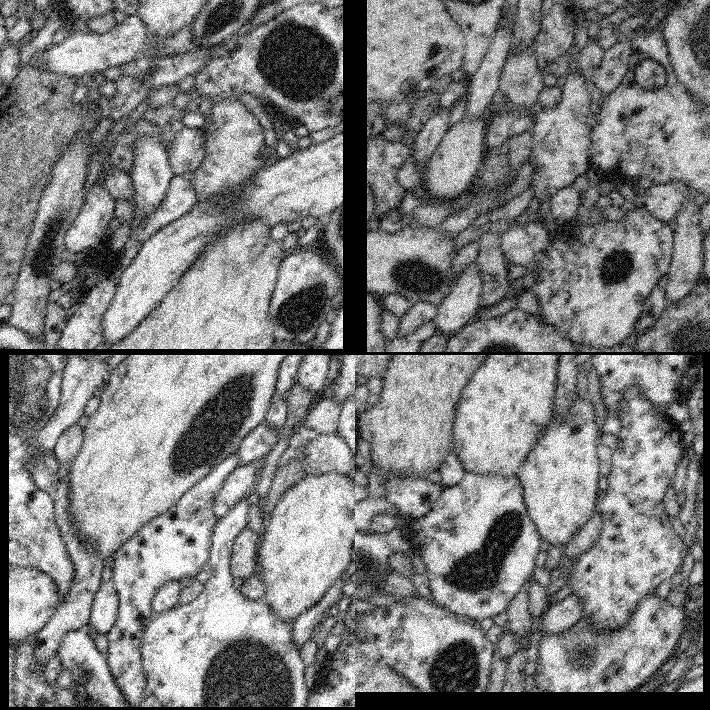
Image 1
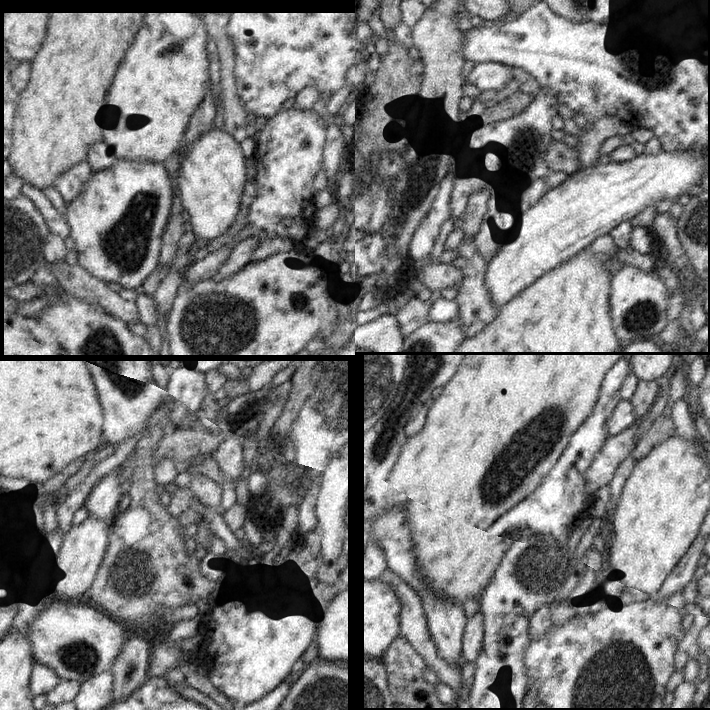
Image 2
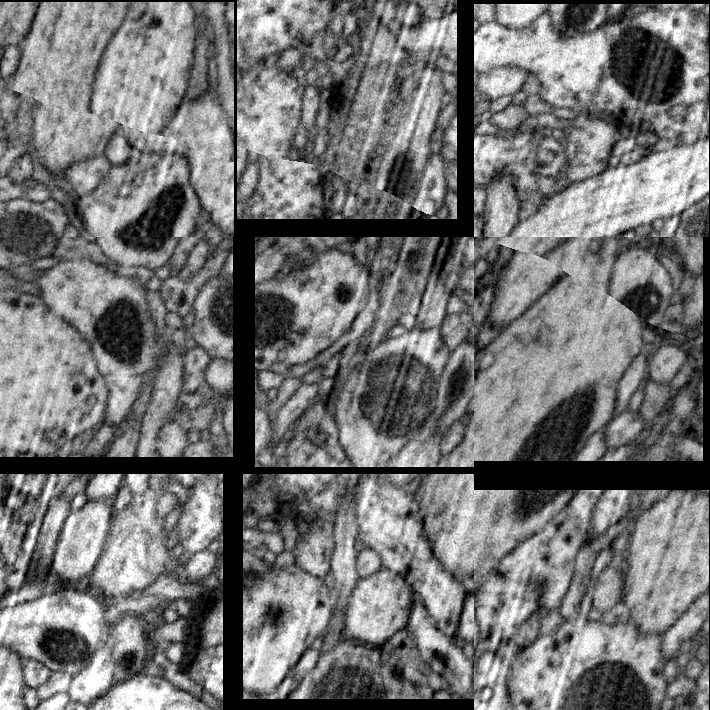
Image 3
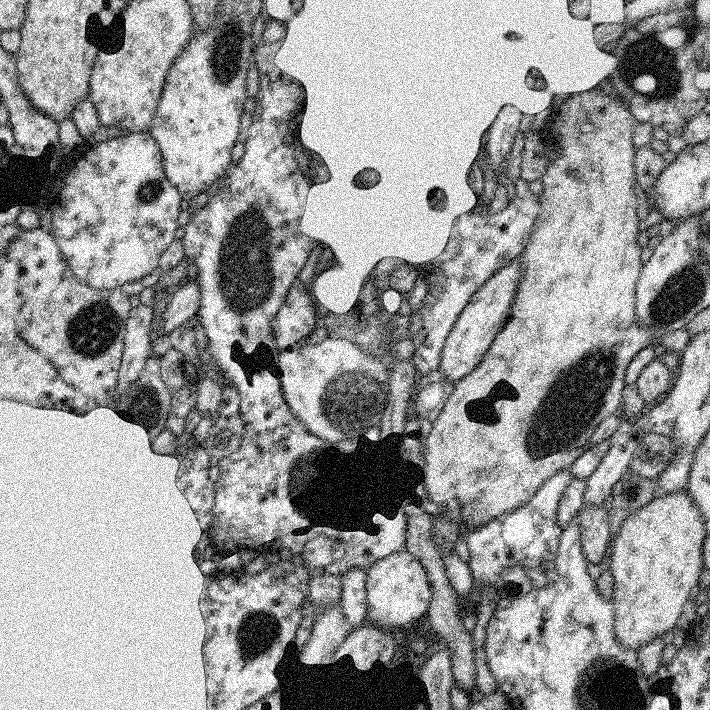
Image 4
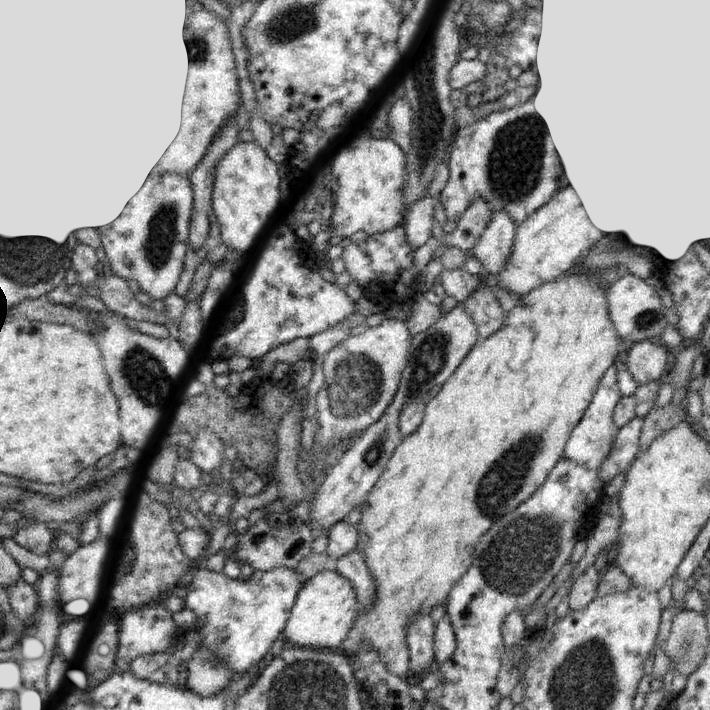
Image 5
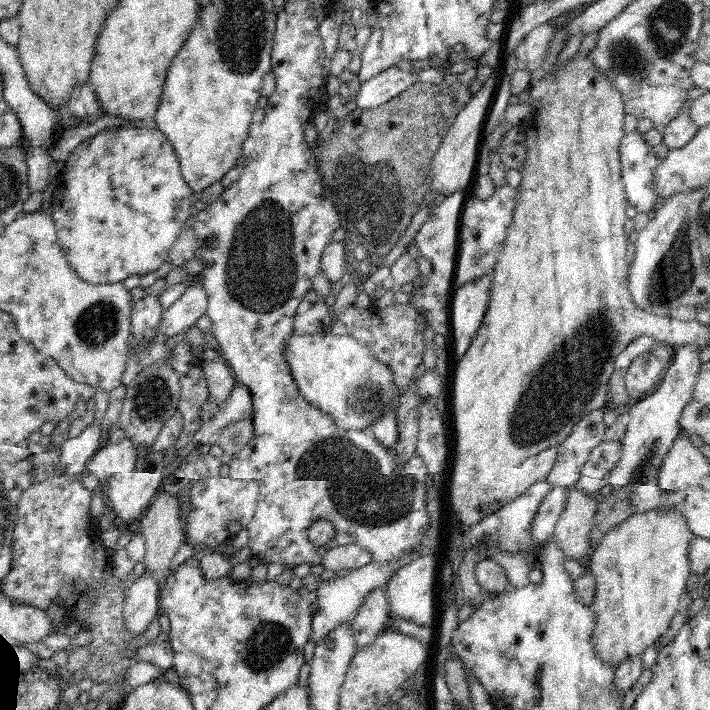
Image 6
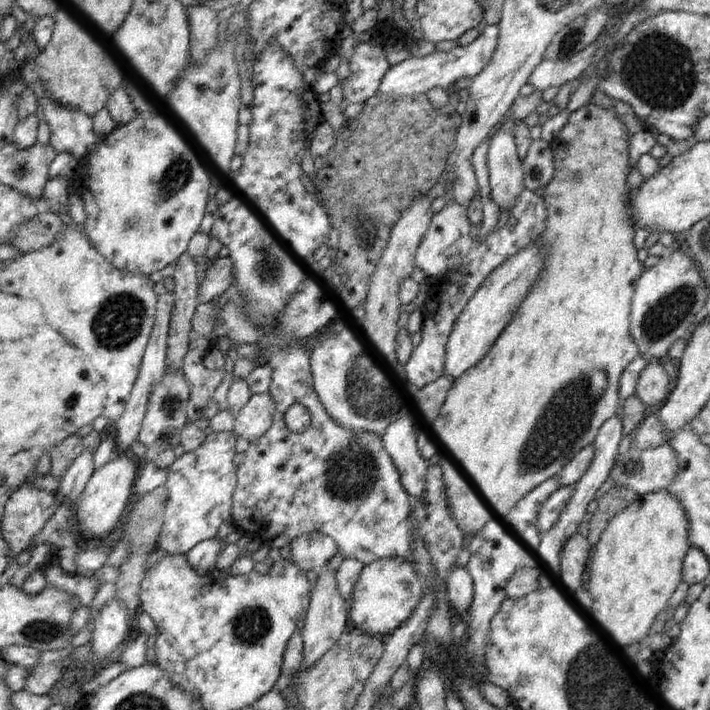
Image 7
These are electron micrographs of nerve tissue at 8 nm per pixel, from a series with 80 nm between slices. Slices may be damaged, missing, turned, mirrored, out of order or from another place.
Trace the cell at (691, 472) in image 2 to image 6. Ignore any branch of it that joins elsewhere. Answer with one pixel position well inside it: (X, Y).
(642, 565)

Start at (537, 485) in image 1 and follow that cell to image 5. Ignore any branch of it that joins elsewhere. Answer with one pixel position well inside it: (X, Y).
(246, 201)

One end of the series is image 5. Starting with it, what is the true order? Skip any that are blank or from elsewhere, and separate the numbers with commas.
5, 2, 3, 1, 7, 4, 6

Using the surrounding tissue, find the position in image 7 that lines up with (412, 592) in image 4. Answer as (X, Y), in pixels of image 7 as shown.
(407, 590)

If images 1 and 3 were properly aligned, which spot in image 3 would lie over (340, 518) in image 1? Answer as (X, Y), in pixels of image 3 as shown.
(700, 543)

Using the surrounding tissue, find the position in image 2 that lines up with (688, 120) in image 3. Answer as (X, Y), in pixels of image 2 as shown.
(687, 113)

